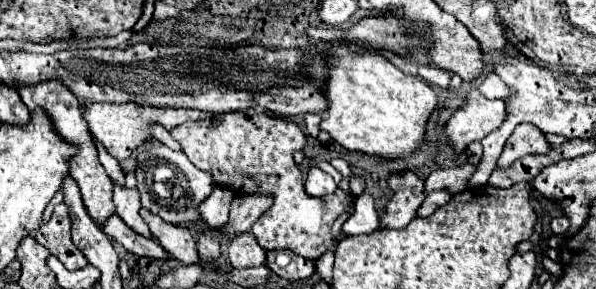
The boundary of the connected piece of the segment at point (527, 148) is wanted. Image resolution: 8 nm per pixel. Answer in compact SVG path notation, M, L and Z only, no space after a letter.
M519 124L515 132L505 142L505 150L497 162L497 168L509 168L517 158L527 154L545 154L549 152L549 142L543 132L533 124Z

